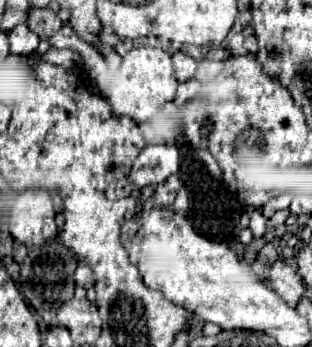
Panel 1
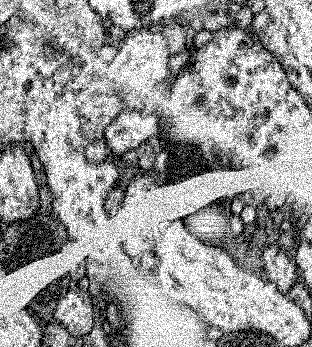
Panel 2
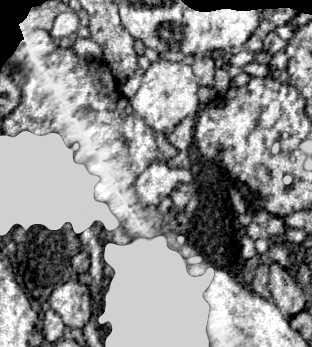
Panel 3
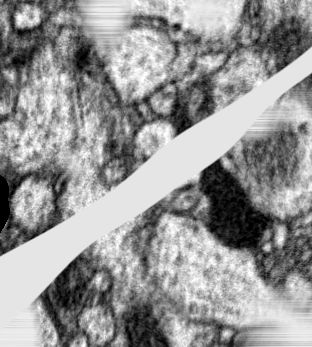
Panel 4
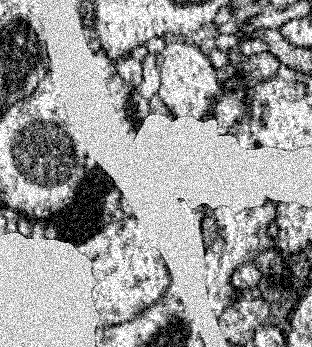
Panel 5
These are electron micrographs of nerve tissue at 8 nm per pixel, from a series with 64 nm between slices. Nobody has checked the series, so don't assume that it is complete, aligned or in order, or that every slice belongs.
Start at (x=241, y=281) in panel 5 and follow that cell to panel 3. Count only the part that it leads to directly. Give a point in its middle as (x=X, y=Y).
(x=79, y=263)

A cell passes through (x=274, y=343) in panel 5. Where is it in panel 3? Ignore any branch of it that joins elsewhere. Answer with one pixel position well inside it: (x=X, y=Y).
(x=53, y=327)

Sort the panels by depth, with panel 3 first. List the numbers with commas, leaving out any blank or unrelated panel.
3, 2, 1, 4, 5

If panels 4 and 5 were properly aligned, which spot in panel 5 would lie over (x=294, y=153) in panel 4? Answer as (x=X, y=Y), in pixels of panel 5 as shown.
(x=20, y=153)

